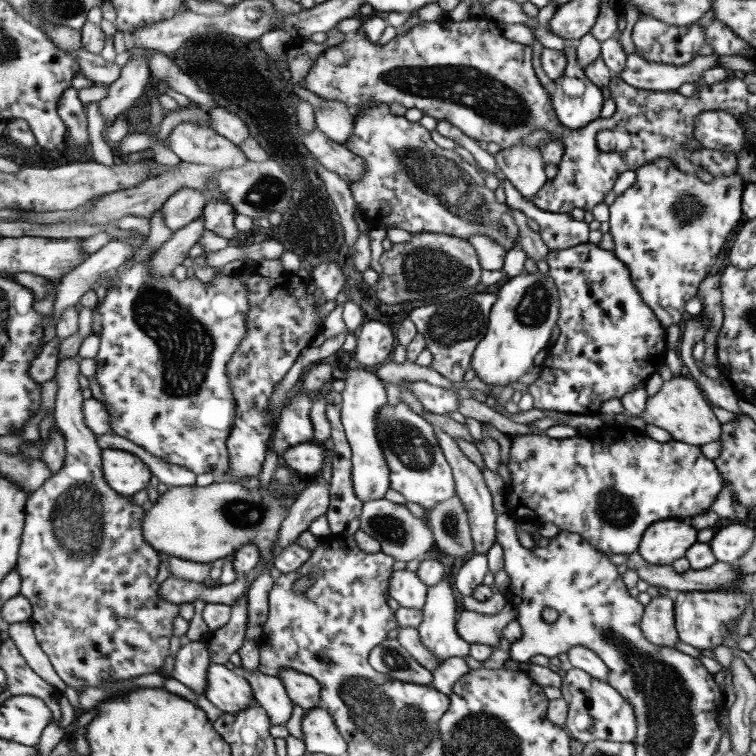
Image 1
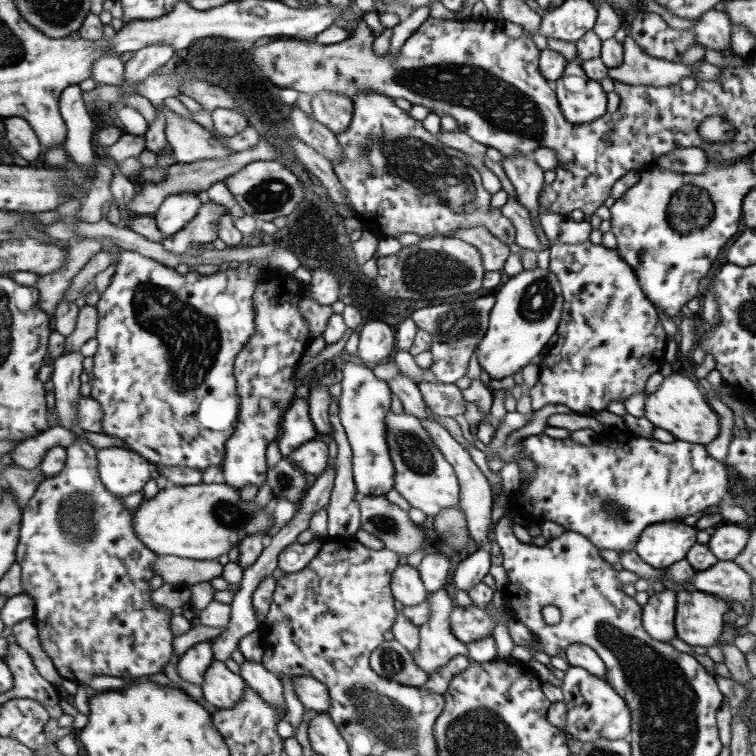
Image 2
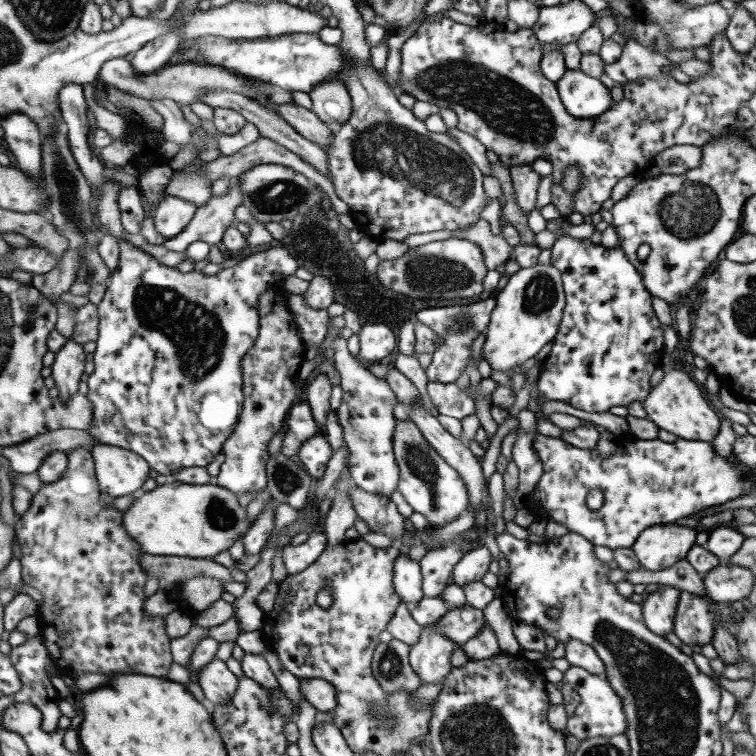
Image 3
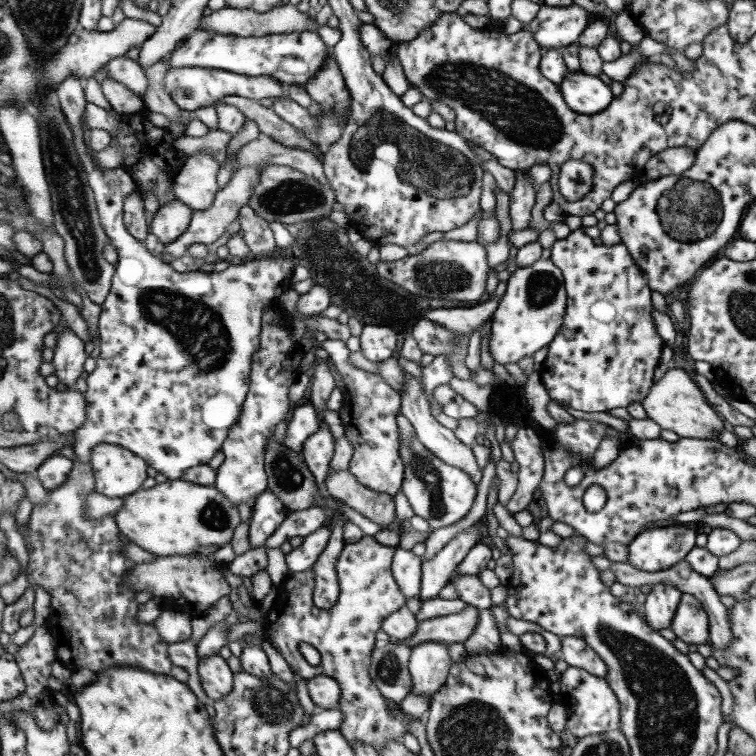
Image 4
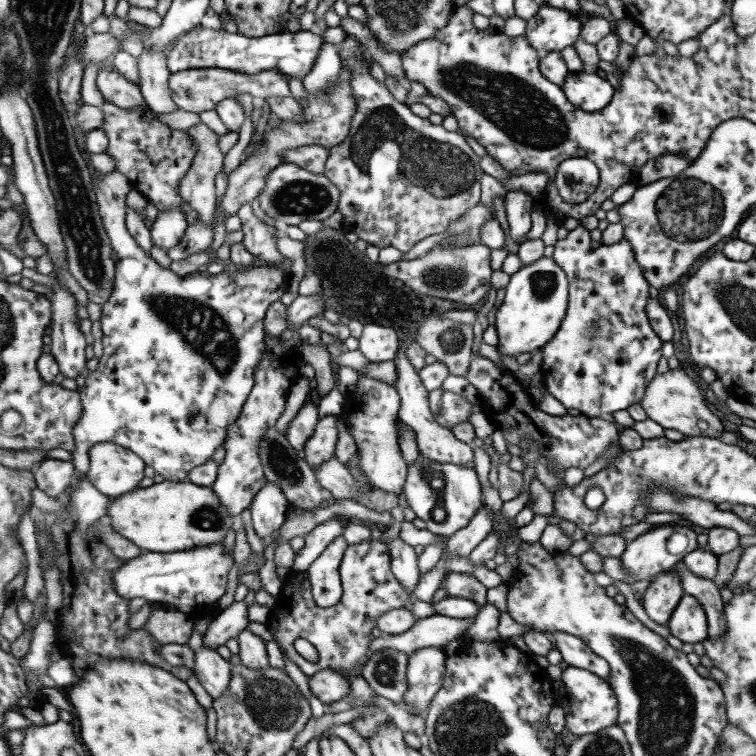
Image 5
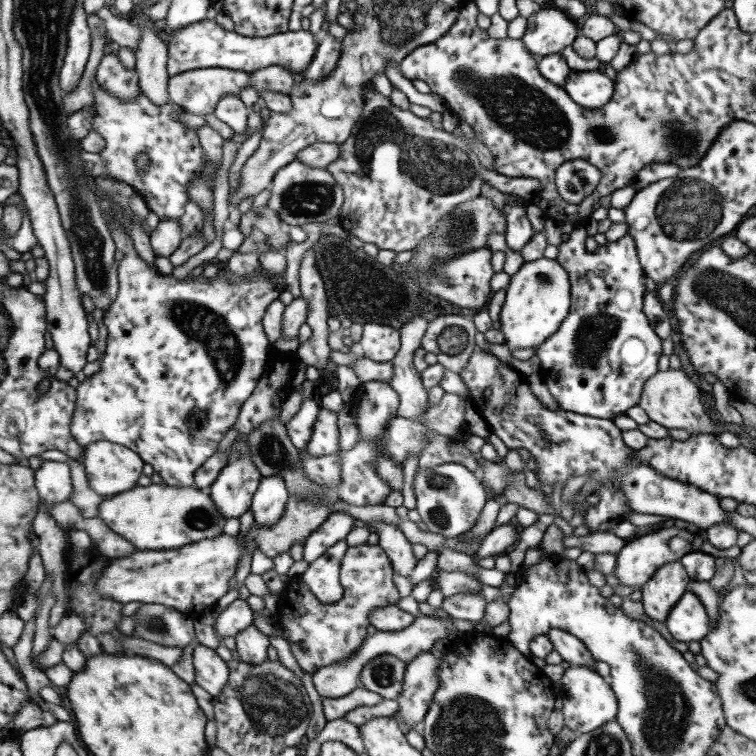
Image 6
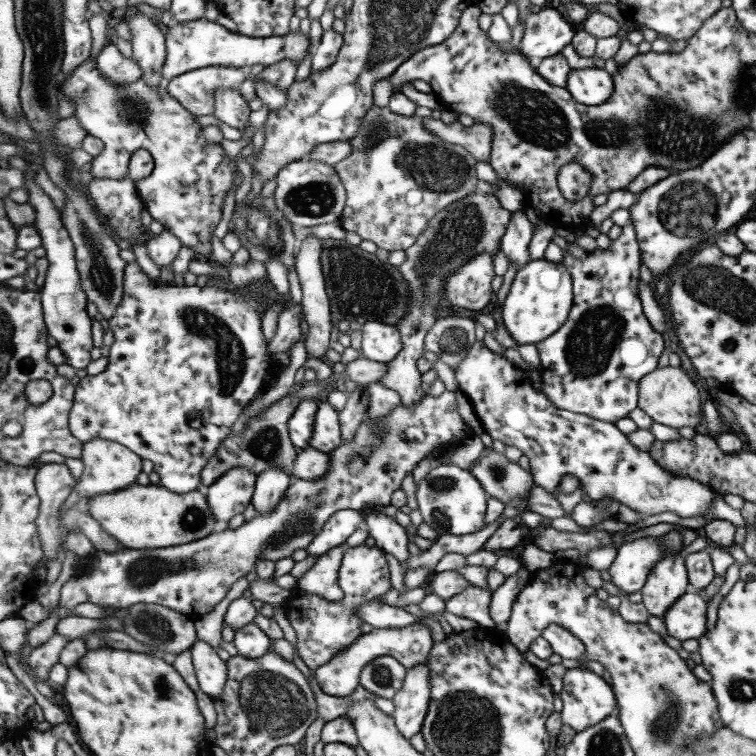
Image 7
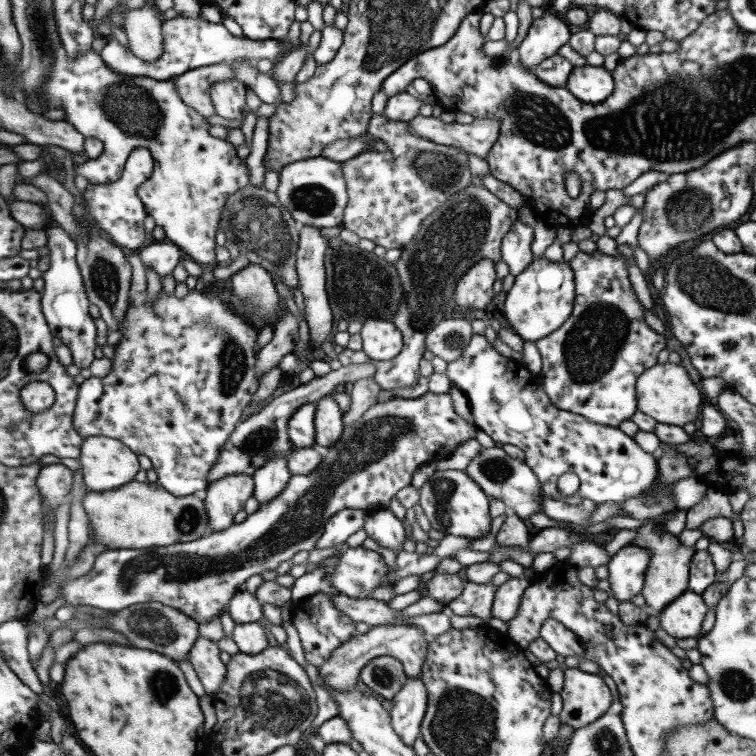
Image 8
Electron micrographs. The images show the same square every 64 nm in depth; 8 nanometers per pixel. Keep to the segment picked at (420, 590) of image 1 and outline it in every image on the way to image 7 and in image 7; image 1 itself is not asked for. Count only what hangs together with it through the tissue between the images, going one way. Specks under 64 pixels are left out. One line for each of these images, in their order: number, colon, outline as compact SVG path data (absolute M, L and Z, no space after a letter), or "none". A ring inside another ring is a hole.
2: M399 566L395 568L395 576L391 580L391 594L395 594L395 600L407 606L417 606L427 600L427 592L421 584L421 576L417 574L417 568L411 566Z
3: M397 554L395 560L395 594L407 606L413 606L423 600L419 562L411 562L407 554Z
4: M395 546L395 564L391 564L395 572L395 586L405 598L419 598L421 586L421 560L411 554L411 550Z
5: M393 536L393 540L387 544L387 552L391 554L391 572L395 574L397 584L403 590L413 592L413 588L417 586L419 570L417 570L417 556L413 552L411 546L403 544L397 536Z
6: M383 522L367 524L367 528L377 534L379 548L387 552L387 558L391 558L391 566L395 568L397 576L403 576L409 580L413 568L417 566L417 560L413 558L411 544L405 540L405 536L399 532L399 526L389 526Z
7: M369 512L365 516L363 528L375 540L375 548L381 548L383 552L391 554L405 570L405 562L409 560L409 552L407 552L409 540L405 528L401 528L397 522L393 522L387 516L379 516L377 512Z

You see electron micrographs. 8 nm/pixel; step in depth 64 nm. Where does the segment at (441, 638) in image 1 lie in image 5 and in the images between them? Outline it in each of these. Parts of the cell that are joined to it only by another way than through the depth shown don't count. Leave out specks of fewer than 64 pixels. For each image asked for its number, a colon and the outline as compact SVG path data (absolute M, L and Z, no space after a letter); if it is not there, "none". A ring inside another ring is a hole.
2: M439 588L427 596L429 600L429 618L419 626L419 644L417 652L411 654L411 660L421 668L421 672L433 674L439 666L443 668L453 656L465 656L467 648L451 632L451 612L453 598Z
3: M423 628L419 642L409 650L409 664L423 684L441 682L451 672L451 654L455 652L451 640L441 636L437 628Z
4: M437 642L415 646L409 656L409 674L413 680L411 694L433 696L449 676L449 668L451 658L447 646Z
5: M443 648L415 650L407 660L407 690L403 694L405 704L417 710L419 716L429 708L433 696L443 686L445 674L445 652Z

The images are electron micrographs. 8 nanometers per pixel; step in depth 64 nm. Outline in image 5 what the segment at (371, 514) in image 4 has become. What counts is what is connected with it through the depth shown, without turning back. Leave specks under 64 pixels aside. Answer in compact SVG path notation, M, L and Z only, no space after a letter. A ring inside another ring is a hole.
M335 456L329 462L325 462L323 466L313 468L313 470L317 472L317 478L323 484L323 488L331 490L333 492L331 496L337 502L349 500L349 502L355 502L359 506L367 506L367 510L373 510L373 512L379 512L379 514L391 512L399 502L397 494L389 494L389 492L383 492L383 490L363 494L359 500L355 500L357 492L359 492L357 478L351 476L349 468L341 462L337 462Z

